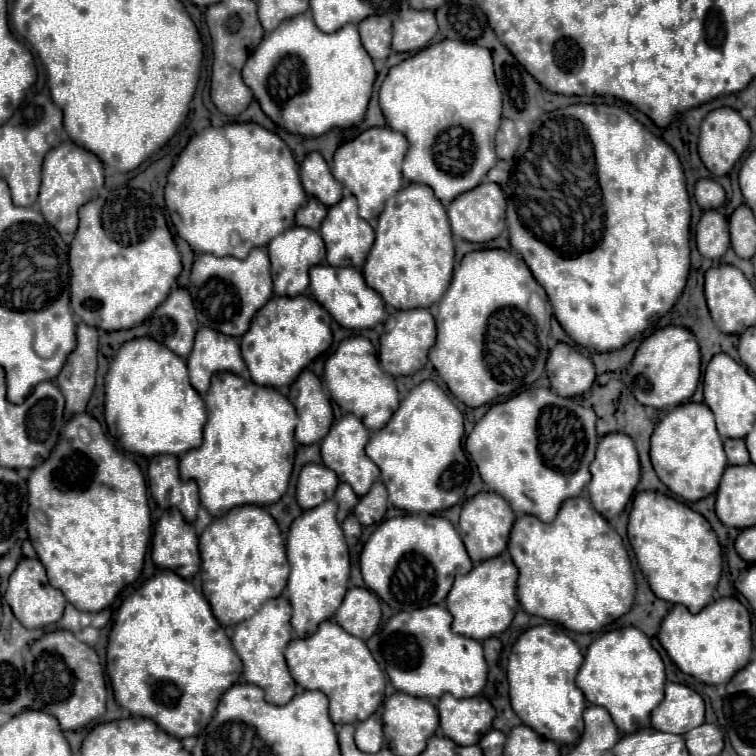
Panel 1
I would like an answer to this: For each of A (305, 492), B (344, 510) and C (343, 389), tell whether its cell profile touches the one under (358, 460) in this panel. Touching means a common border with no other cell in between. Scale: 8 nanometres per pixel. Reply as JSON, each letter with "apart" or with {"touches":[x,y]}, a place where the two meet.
{"A":{"touches":[331,469]},"B":{"touches":[351,488]},"C":{"touches":[359,419]}}

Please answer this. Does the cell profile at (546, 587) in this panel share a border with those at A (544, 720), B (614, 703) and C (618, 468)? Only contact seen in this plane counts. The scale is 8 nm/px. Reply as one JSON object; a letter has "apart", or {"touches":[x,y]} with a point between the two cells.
{"A":{"touches":[556,624]},"B":{"touches":[603,630]},"C":{"touches":[595,508]}}

